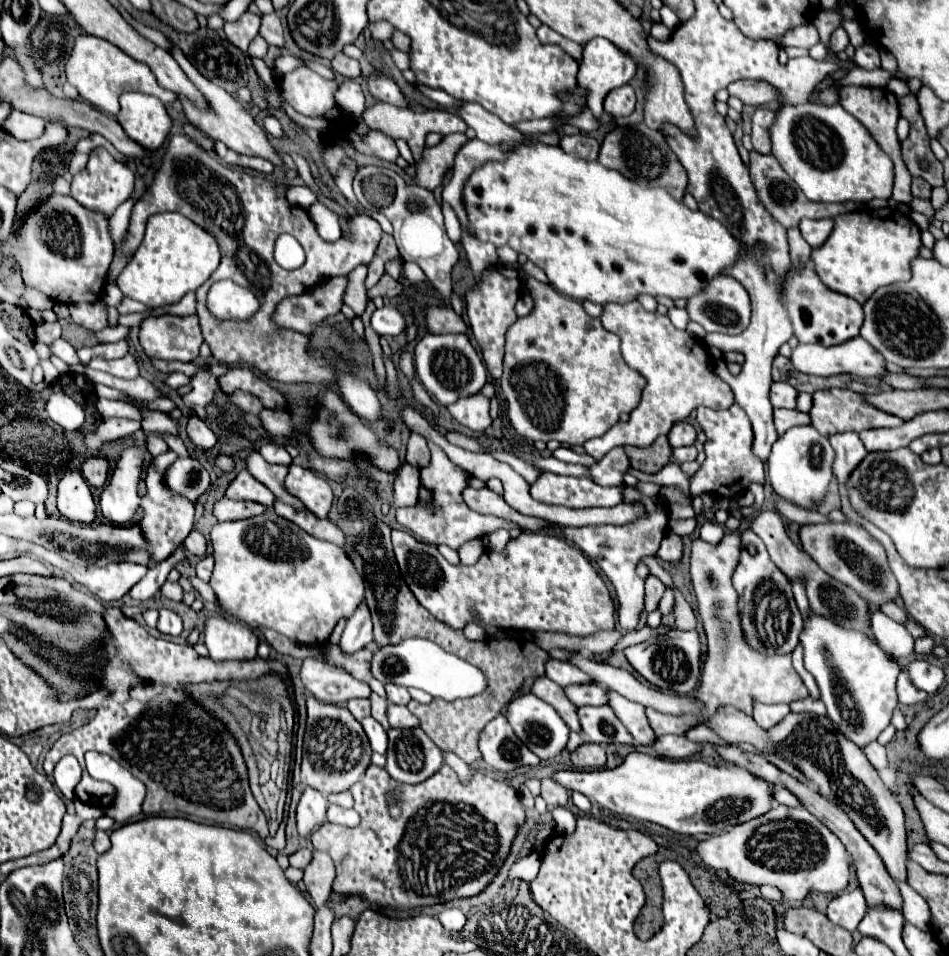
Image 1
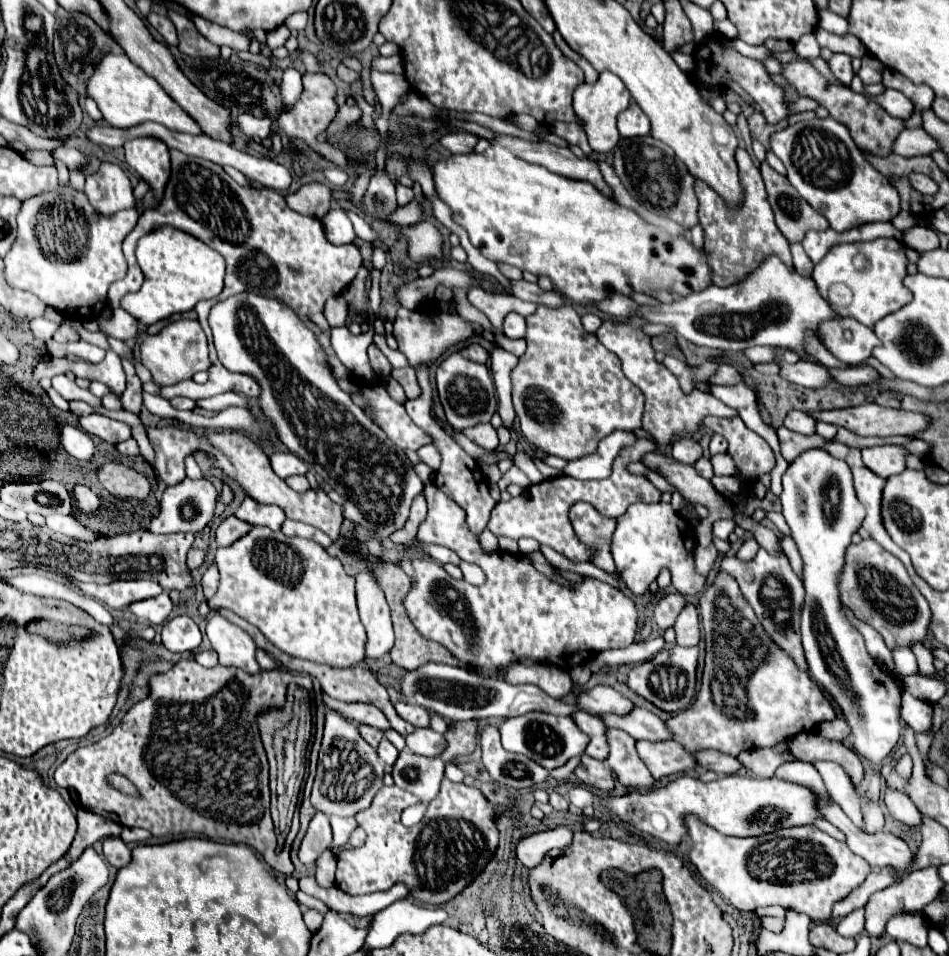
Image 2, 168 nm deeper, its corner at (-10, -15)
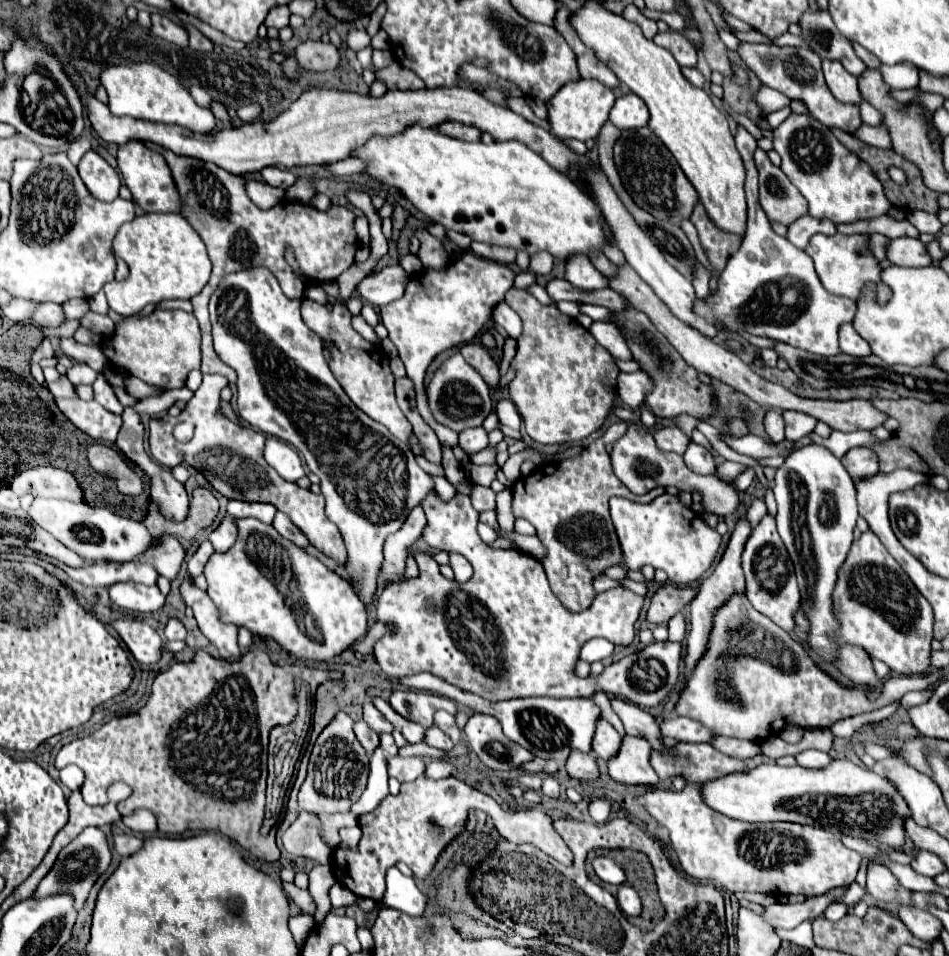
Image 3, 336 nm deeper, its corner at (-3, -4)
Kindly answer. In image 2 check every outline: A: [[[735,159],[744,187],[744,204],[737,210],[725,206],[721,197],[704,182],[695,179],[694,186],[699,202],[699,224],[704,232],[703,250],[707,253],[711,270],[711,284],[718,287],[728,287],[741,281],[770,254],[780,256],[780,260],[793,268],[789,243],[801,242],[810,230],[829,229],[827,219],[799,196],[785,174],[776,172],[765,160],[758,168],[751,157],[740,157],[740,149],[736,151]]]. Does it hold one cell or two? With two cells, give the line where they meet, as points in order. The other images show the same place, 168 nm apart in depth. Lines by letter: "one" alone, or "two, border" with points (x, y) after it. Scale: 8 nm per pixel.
A: two, border (759, 167), (775, 224), (789, 242)

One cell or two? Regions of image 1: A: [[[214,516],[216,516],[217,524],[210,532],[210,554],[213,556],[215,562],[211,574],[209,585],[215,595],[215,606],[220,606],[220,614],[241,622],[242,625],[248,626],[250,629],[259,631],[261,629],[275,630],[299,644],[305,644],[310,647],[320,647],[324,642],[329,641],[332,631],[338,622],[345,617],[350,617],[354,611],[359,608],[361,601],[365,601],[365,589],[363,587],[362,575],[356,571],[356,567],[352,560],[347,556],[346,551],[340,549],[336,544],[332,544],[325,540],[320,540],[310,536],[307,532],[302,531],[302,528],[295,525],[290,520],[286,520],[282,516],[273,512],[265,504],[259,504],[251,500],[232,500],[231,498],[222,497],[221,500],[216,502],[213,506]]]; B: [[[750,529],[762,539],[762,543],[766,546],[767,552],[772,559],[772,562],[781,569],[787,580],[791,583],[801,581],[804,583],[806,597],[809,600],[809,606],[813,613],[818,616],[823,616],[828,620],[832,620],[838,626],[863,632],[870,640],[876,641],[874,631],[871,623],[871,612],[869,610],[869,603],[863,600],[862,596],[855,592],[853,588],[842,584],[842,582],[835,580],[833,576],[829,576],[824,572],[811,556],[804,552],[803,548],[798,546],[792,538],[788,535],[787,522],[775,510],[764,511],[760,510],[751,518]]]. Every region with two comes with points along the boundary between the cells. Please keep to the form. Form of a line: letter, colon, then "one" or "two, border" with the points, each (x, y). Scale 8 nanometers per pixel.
A: two, border (270, 510), (252, 517), (217, 522)
B: one

